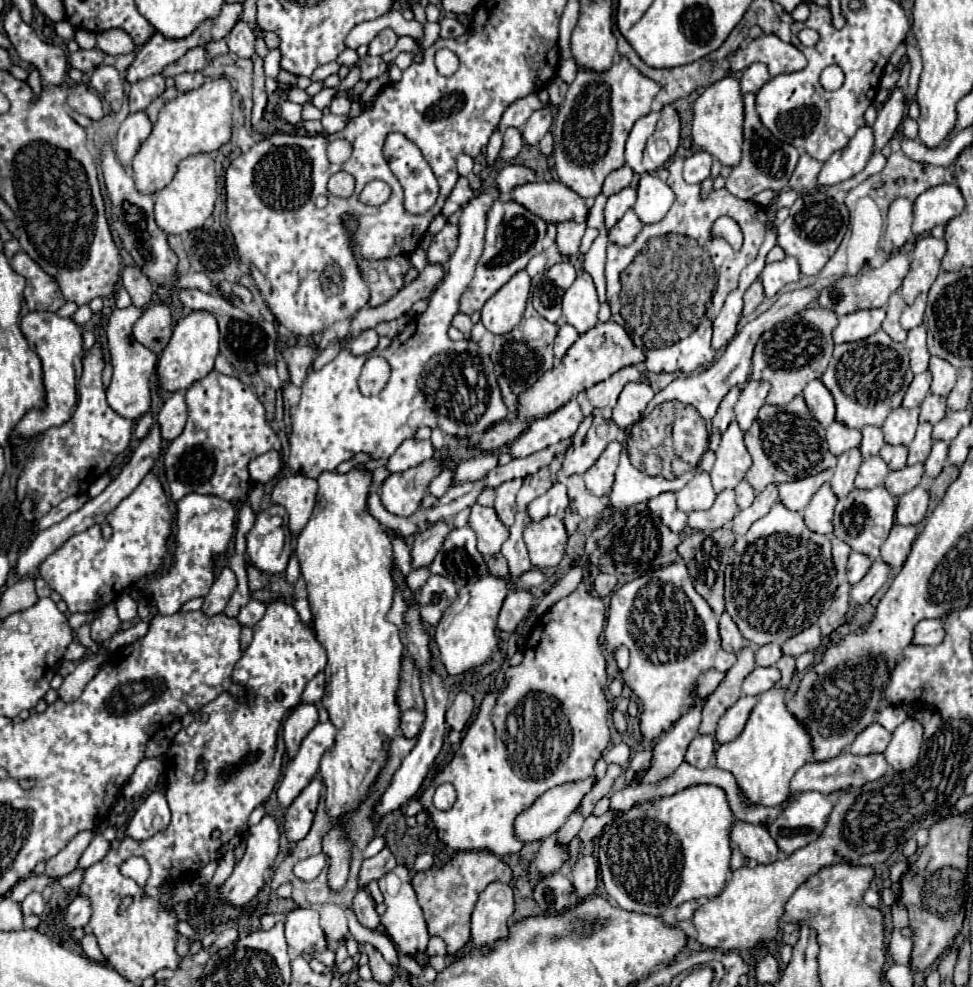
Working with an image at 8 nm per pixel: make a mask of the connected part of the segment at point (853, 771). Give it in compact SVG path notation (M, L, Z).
M840 753L834 759L826 759L826 761L810 761L804 767L800 767L796 771L796 775L790 781L790 789L792 795L796 793L804 793L804 791L820 791L820 793L832 793L832 791L842 791L842 789L850 789L850 787L862 787L864 783L870 781L878 781L880 777L884 777L888 771L886 759L884 755L852 755L852 753Z

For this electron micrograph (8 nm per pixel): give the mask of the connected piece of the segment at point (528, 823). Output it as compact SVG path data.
M590 775L588 779L564 783L546 791L542 797L534 801L532 807L528 807L524 813L516 817L516 837L528 843L544 839L550 833L558 831L566 823L568 815L580 805L582 797L594 787L594 783L596 777Z

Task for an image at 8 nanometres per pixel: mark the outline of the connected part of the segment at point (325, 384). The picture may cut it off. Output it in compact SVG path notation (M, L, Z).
M492 185L464 205L458 223L460 239L448 261L446 277L434 289L428 309L416 317L416 321L408 323L406 329L396 335L398 343L392 343L394 347L388 347L382 355L392 367L390 381L382 393L364 397L358 391L356 379L368 355L354 355L350 349L342 349L338 357L322 369L310 371L302 385L300 403L290 409L292 431L288 465L294 473L316 479L322 471L334 471L358 451L370 453L374 459L388 459L396 447L404 439L414 437L420 427L438 427L448 435L470 437L508 417L490 357L470 339L452 341L448 337L450 321L458 313L458 299L470 285L474 267L484 249L486 215L498 199L500 191Z

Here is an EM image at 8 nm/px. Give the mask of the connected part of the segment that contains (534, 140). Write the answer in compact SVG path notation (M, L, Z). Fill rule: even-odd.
M550 109L534 111L522 129L524 141L528 145L538 145L538 141L550 131L550 125L552 125L552 111Z

